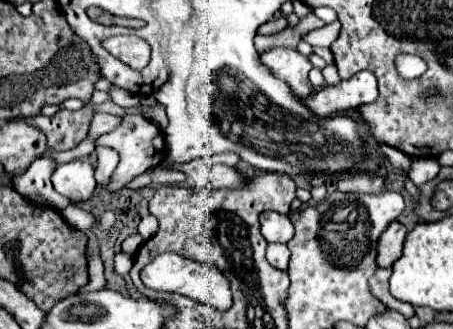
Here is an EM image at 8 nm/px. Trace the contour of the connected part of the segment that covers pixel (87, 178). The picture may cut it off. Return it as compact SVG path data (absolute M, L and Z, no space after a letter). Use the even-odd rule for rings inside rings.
M71 161L65 165L59 165L53 175L53 187L59 195L67 197L71 203L81 203L87 201L97 183L95 183L95 171L87 161Z

